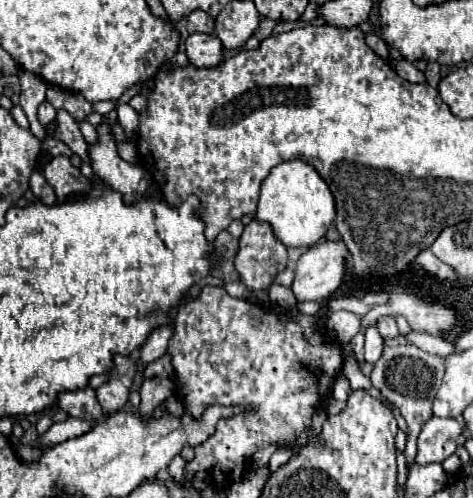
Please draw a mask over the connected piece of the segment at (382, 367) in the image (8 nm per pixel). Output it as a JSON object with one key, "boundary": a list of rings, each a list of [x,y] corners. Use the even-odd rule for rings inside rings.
{"boundary":[[[395,344],[395,346],[385,346],[383,356],[375,364],[375,370],[371,374],[373,386],[389,400],[393,402],[401,416],[407,422],[407,448],[405,448],[405,458],[411,464],[415,460],[415,448],[417,448],[417,436],[423,428],[423,424],[433,418],[431,406],[435,400],[435,394],[441,386],[443,380],[443,358],[433,356],[429,352],[419,350],[413,344]]]}

